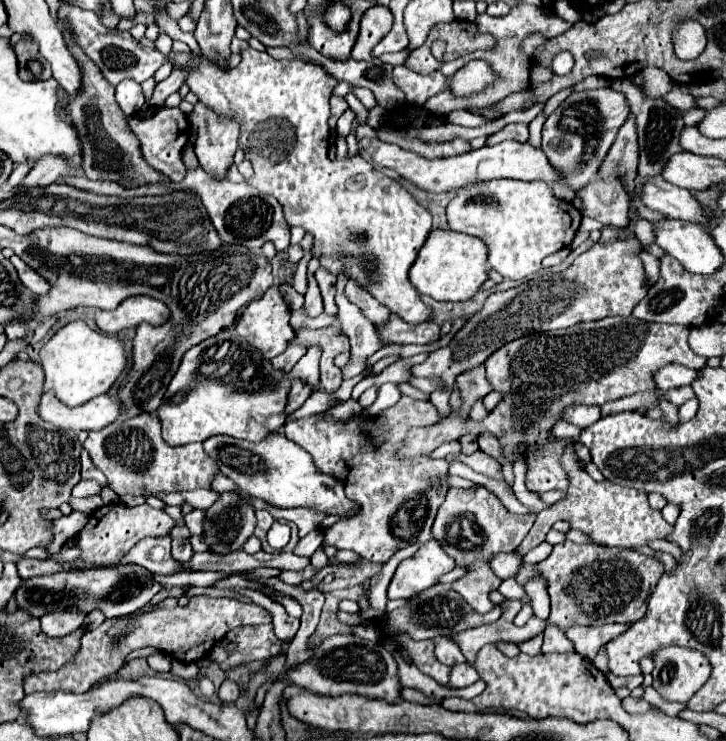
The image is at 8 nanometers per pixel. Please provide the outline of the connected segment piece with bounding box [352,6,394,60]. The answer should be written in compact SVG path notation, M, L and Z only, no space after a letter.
M374 6L364 12L358 42L352 48L354 60L372 60L374 46L392 30L392 12L386 6Z

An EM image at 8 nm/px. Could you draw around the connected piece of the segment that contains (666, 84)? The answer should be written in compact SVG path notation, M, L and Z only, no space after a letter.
M644 68L642 70L642 76L646 80L646 90L644 94L650 96L650 98L658 98L662 94L666 94L670 88L672 88L672 80L670 76L666 76L666 72L662 72L660 68Z

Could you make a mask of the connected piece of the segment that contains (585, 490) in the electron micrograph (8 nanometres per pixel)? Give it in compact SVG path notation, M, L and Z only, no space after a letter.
M574 444L564 446L564 452L560 456L560 464L568 474L568 490L562 500L552 504L550 508L538 512L534 526L530 528L526 540L514 550L516 556L524 556L528 550L544 542L546 534L550 531L552 524L558 520L570 522L572 530L580 530L588 534L594 544L600 546L620 546L620 548L638 548L648 546L652 540L666 540L672 534L672 526L662 518L660 510L652 510L648 504L648 498L644 492L638 492L634 488L616 486L610 480L603 480L601 484L594 482L582 464L578 464L578 458L574 456Z

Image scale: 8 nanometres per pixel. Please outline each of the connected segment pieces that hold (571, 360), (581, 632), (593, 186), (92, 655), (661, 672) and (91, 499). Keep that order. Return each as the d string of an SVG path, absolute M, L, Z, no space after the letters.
M614 316L512 340L492 352L484 364L486 380L490 380L492 390L502 394L502 400L488 418L479 422L472 419L465 421L450 414L436 425L410 428L402 446L396 450L396 456L400 460L410 460L430 454L444 442L458 440L464 434L477 437L481 432L490 432L498 438L504 450L502 454L512 464L518 458L526 460L530 452L554 442L552 426L558 420L564 420L564 410L568 406L582 402L586 406L602 406L624 396L656 392L654 372L666 364L682 364L694 370L704 368L706 358L696 356L690 350L688 334L690 330L686 326Z
M606 624L606 626L574 626L568 630L568 638L574 642L576 652L580 656L586 656L588 660L594 660L600 646L608 644L612 638L618 638L618 634L626 632L626 624Z
M616 176L610 178L596 178L586 188L580 190L580 196L584 200L586 216L602 222L602 224L616 224L620 228L626 228L628 222L628 194L624 186L616 180Z
M168 596L160 604L140 608L130 616L104 620L96 630L90 630L82 636L82 646L78 654L66 662L60 670L32 674L24 681L26 695L38 690L64 690L64 692L88 692L94 682L100 678L114 674L124 666L126 656L132 650L140 650L146 646L160 648L170 658L180 662L196 662L210 652L210 648L220 642L230 630L246 624L266 624L270 622L270 614L258 604L246 604L236 598L210 598L210 596L194 596L186 606L180 606L176 598Z
M666 646L654 654L652 686L666 702L690 700L710 676L710 662L696 650Z
M94 494L94 496L88 496L88 498L70 498L70 504L74 510L82 510L86 514L102 508L102 500L100 500L100 494Z

